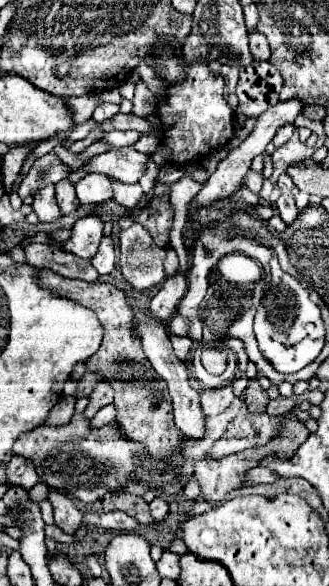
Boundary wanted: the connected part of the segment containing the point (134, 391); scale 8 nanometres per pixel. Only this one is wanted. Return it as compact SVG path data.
M41 269L41 283L47 289L53 289L55 295L69 297L79 305L89 307L91 311L97 313L99 321L103 323L105 327L103 343L97 355L93 355L93 359L87 361L85 365L91 371L103 371L103 377L113 385L117 423L125 431L125 435L141 443L155 457L165 457L169 453L175 453L185 443L185 439L181 439L181 433L173 423L173 409L169 405L169 391L165 387L165 381L155 377L155 371L143 353L141 339L133 329L133 307L129 305L125 293L109 283L99 283L99 281L87 283L77 279L73 281L49 269Z

